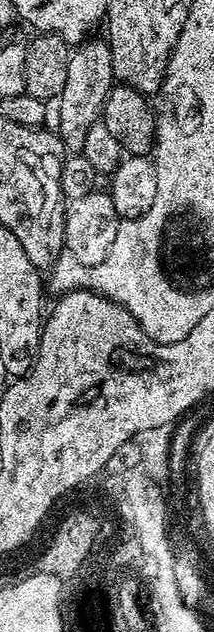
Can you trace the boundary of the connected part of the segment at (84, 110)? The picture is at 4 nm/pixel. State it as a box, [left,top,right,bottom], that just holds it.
[57,38,116,153]

